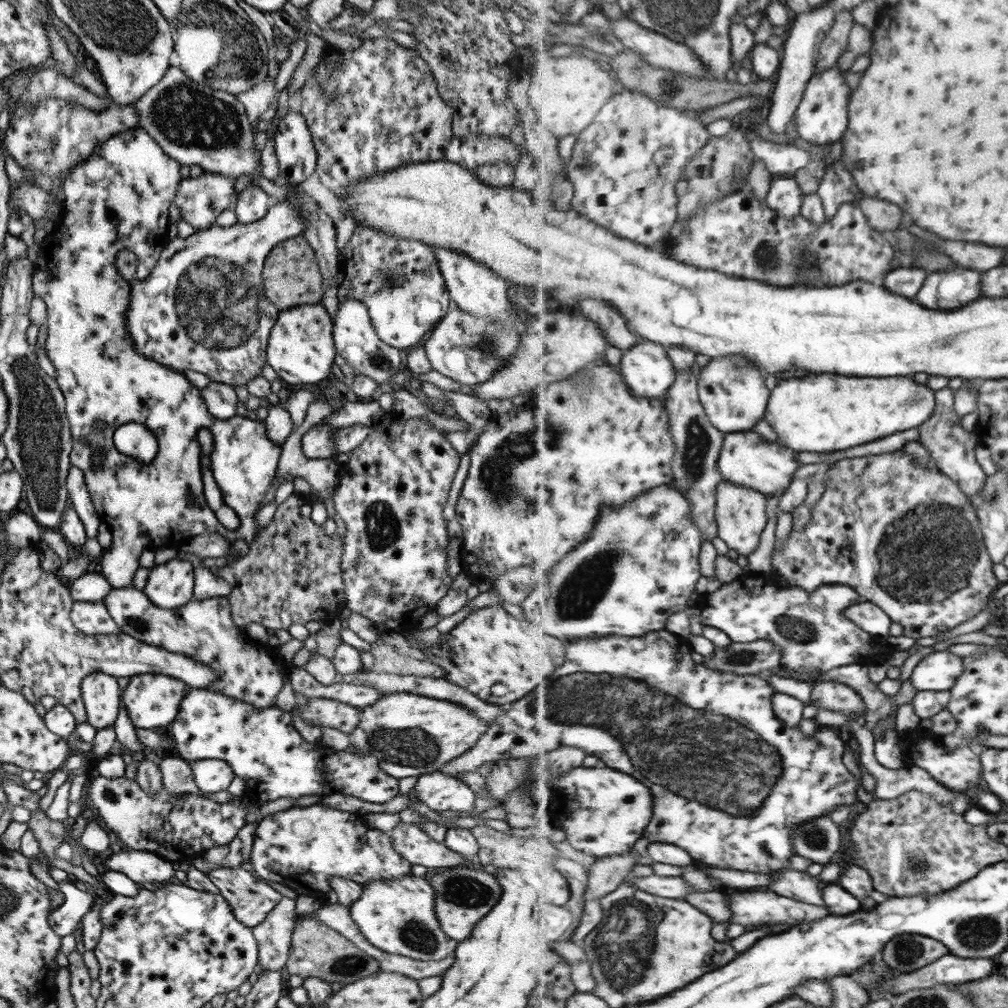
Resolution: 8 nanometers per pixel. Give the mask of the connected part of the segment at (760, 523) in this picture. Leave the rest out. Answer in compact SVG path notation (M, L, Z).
M733 481L720 482L716 494L718 537L729 549L736 550L746 557L757 550L767 526L767 497L765 493L735 484Z

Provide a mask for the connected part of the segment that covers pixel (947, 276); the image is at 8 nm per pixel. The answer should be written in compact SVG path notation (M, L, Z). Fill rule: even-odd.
M962 266L945 269L945 272L930 272L926 278L921 292L917 294L916 300L919 304L925 304L931 310L957 310L973 303L982 296L981 272L969 270Z

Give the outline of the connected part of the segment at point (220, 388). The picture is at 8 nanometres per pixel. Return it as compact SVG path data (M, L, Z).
M209 381L200 389L200 395L206 406L207 412L217 419L230 422L235 416L235 404L237 397L233 391L233 386L220 382Z

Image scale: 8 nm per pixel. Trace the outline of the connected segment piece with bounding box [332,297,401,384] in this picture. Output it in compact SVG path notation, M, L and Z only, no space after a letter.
M347 297L347 300L338 302L332 326L335 352L345 360L345 363L353 369L356 375L371 378L376 384L381 384L399 372L401 364L399 349L387 346L377 338L373 326L370 324L367 310L359 300L351 300L351 297Z

